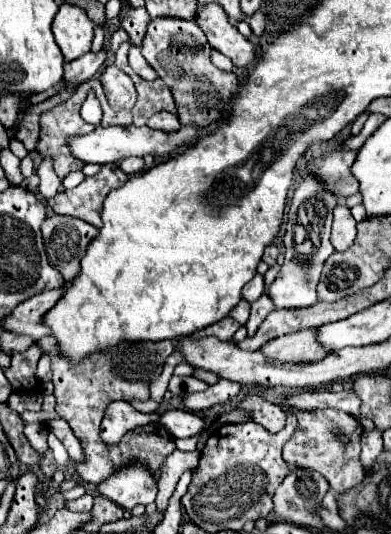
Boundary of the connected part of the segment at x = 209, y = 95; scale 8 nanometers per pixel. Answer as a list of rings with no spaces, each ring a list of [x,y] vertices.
[[[174,17],[152,19],[142,41],[142,55],[172,91],[182,125],[206,127],[224,119],[224,107],[232,101],[234,93],[240,89],[240,83],[234,73],[220,71],[212,65],[210,45],[196,23]]]

